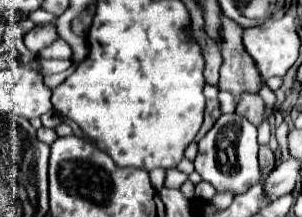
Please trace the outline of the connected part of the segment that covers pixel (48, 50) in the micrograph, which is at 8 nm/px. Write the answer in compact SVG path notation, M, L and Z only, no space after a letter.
M59 37L57 41L53 41L53 45L43 47L39 55L45 59L71 59L71 47Z

